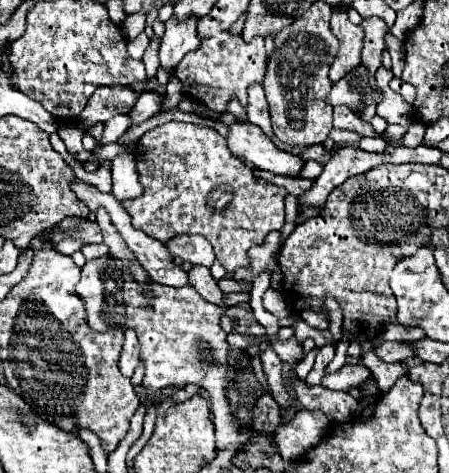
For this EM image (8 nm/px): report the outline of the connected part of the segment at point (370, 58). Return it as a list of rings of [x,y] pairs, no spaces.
[[[364,19],[360,23],[364,29],[364,47],[362,47],[362,63],[366,63],[370,71],[370,79],[374,79],[376,69],[382,65],[382,49],[384,49],[384,33],[388,25],[382,19]]]

